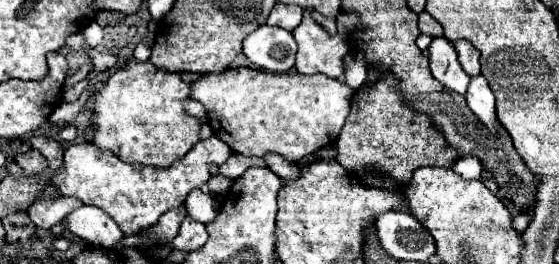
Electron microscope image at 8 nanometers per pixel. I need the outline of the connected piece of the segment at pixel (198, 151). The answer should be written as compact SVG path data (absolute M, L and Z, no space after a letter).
M210 136L208 140L198 142L184 158L176 160L172 166L156 168L122 162L120 158L116 158L116 154L96 150L92 142L82 142L70 144L64 150L64 162L60 170L56 170L52 184L58 188L62 196L74 196L84 204L104 210L114 222L118 222L118 228L124 236L132 236L138 234L138 230L156 224L156 220L170 208L182 206L188 192L206 184L206 180L212 176L208 166L220 166L228 160L228 156L228 144L224 144L216 136Z

